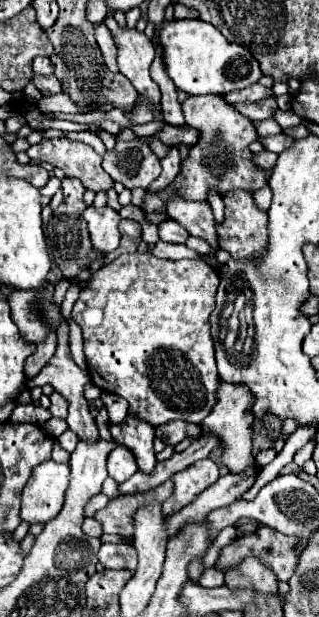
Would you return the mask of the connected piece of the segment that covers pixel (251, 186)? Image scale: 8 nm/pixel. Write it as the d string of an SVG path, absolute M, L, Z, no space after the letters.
M214 93L188 97L182 103L182 113L186 117L186 125L198 129L202 137L198 137L198 141L190 147L190 153L182 161L182 167L178 177L174 179L174 185L170 185L170 189L166 189L162 197L150 197L150 191L146 191L142 201L144 213L164 213L168 217L166 201L170 197L182 197L186 201L188 199L208 201L210 191L216 191L220 197L224 197L226 193L236 189L256 193L258 189L266 187L270 169L262 169L252 161L254 153L250 151L250 143L258 141L258 133L250 119L242 117L242 113L238 113L232 105L228 105L222 95L214 95Z

